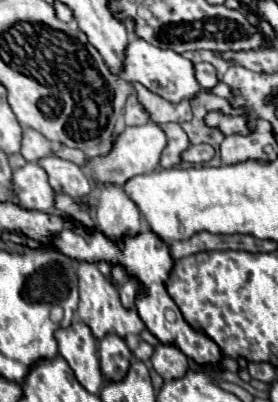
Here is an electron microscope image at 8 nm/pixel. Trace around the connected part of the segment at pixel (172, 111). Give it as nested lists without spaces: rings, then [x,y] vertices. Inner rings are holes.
[[[136,84],[134,90],[136,90],[136,96],[140,98],[140,106],[144,106],[144,110],[148,112],[148,116],[154,124],[168,124],[168,122],[182,124],[182,122],[188,122],[192,118],[188,102],[170,104],[140,84]]]

